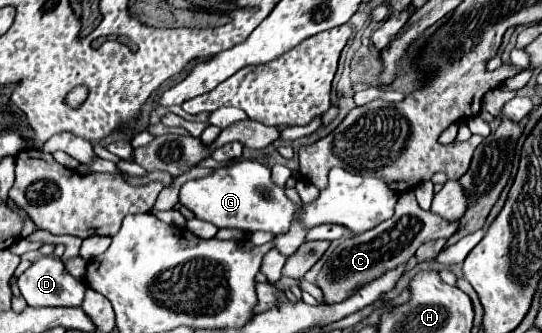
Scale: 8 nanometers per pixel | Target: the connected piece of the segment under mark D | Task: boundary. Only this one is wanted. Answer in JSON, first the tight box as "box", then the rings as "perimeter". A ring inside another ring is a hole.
{"box":[17,256,85,308],"perimeter":[[[43,256],[17,278],[17,286],[33,308],[45,306],[81,306],[85,284],[73,278],[63,262],[53,256]]]}

